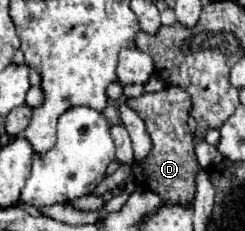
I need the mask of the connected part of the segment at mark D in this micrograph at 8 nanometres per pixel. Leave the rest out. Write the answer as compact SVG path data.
M165 86L163 90L153 94L145 92L137 98L129 98L127 106L143 118L153 140L153 150L143 162L143 184L159 192L165 204L191 204L195 198L195 176L199 164L193 152L195 142L187 124L187 118L191 114L189 94L179 86Z

